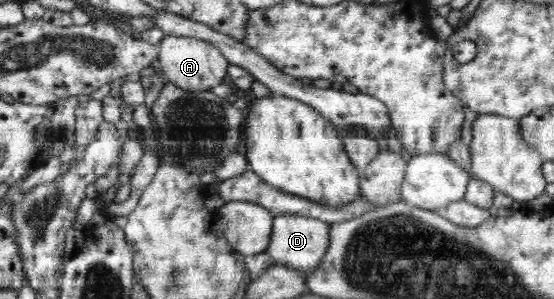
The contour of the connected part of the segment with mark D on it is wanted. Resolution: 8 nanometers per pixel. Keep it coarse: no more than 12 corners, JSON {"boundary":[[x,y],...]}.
{"boundary":[[273,218],[266,252],[308,275],[329,245],[328,223]]}

